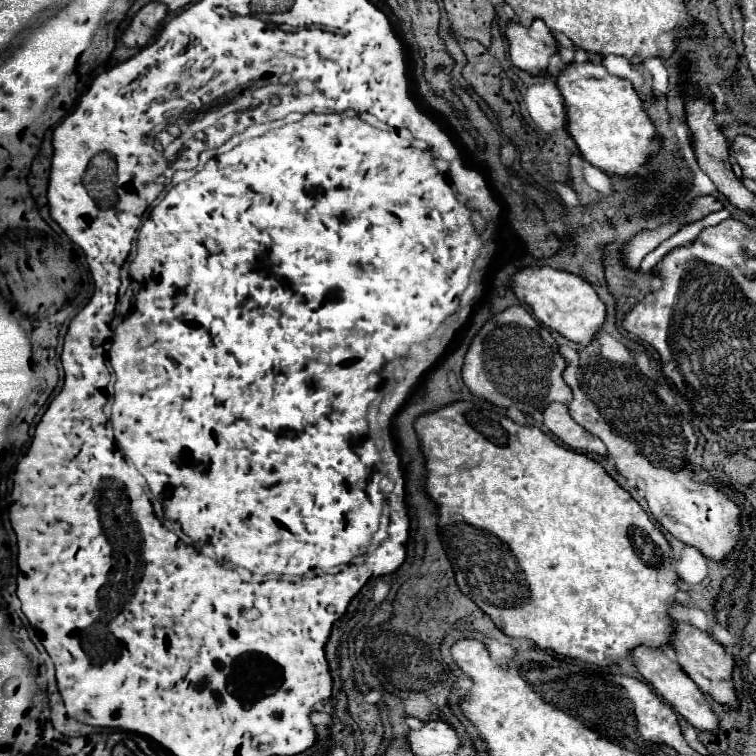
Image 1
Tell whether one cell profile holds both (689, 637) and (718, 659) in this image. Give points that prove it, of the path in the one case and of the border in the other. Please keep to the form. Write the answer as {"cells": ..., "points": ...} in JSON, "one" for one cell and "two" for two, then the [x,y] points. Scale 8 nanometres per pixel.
{"cells":"one","points":[[707,644]]}

